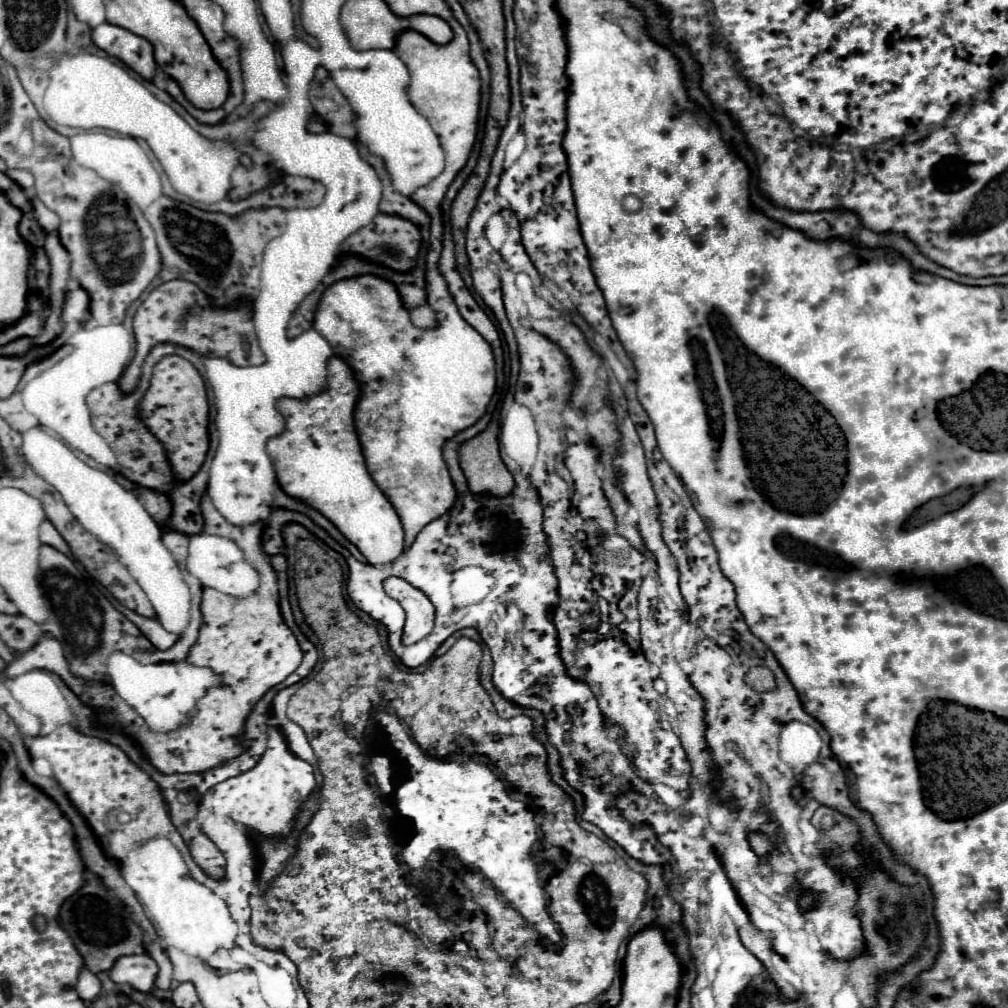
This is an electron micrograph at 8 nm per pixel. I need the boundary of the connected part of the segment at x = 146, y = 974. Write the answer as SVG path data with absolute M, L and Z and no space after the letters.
M147 953L139 957L123 957L123 961L119 961L119 965L115 965L115 969L109 971L115 983L131 985L143 993L155 987L157 973L159 973L159 967Z

